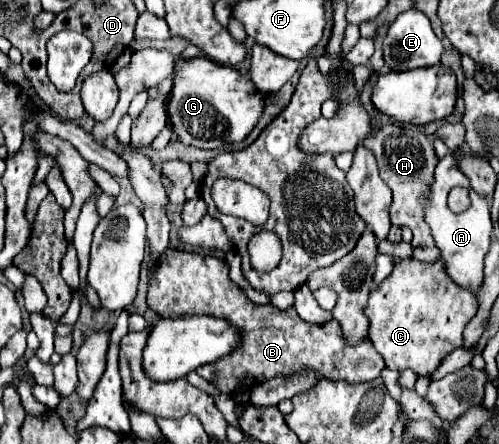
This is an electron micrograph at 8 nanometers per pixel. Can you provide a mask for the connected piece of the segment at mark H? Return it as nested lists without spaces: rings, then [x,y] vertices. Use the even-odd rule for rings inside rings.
[[[388,123],[376,131],[362,143],[366,149],[370,149],[376,157],[380,177],[382,181],[392,189],[392,204],[390,206],[390,222],[399,227],[410,227],[414,233],[412,239],[412,255],[410,259],[422,261],[422,263],[434,263],[438,259],[438,251],[434,245],[434,239],[430,235],[430,227],[424,219],[424,205],[428,203],[428,193],[434,181],[434,169],[438,165],[436,153],[432,143],[422,131],[416,131],[412,127],[404,127],[400,123]]]

